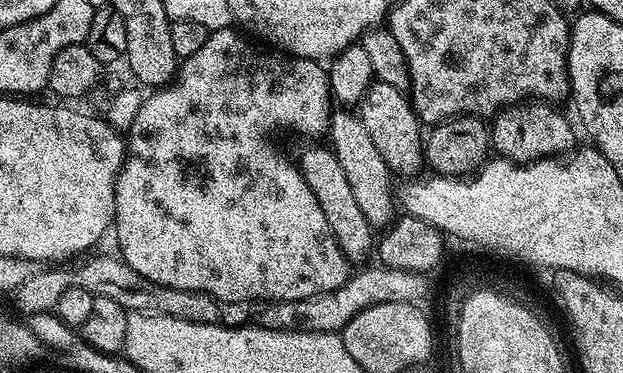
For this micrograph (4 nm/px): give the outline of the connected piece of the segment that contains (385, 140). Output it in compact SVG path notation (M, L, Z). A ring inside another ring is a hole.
M373 80L360 100L358 116L366 131L370 131L370 139L374 139L374 147L378 147L378 155L382 155L389 170L396 172L397 169L400 173L408 173L404 175L412 175L419 170L416 168L424 161L422 122L413 112L405 90Z

